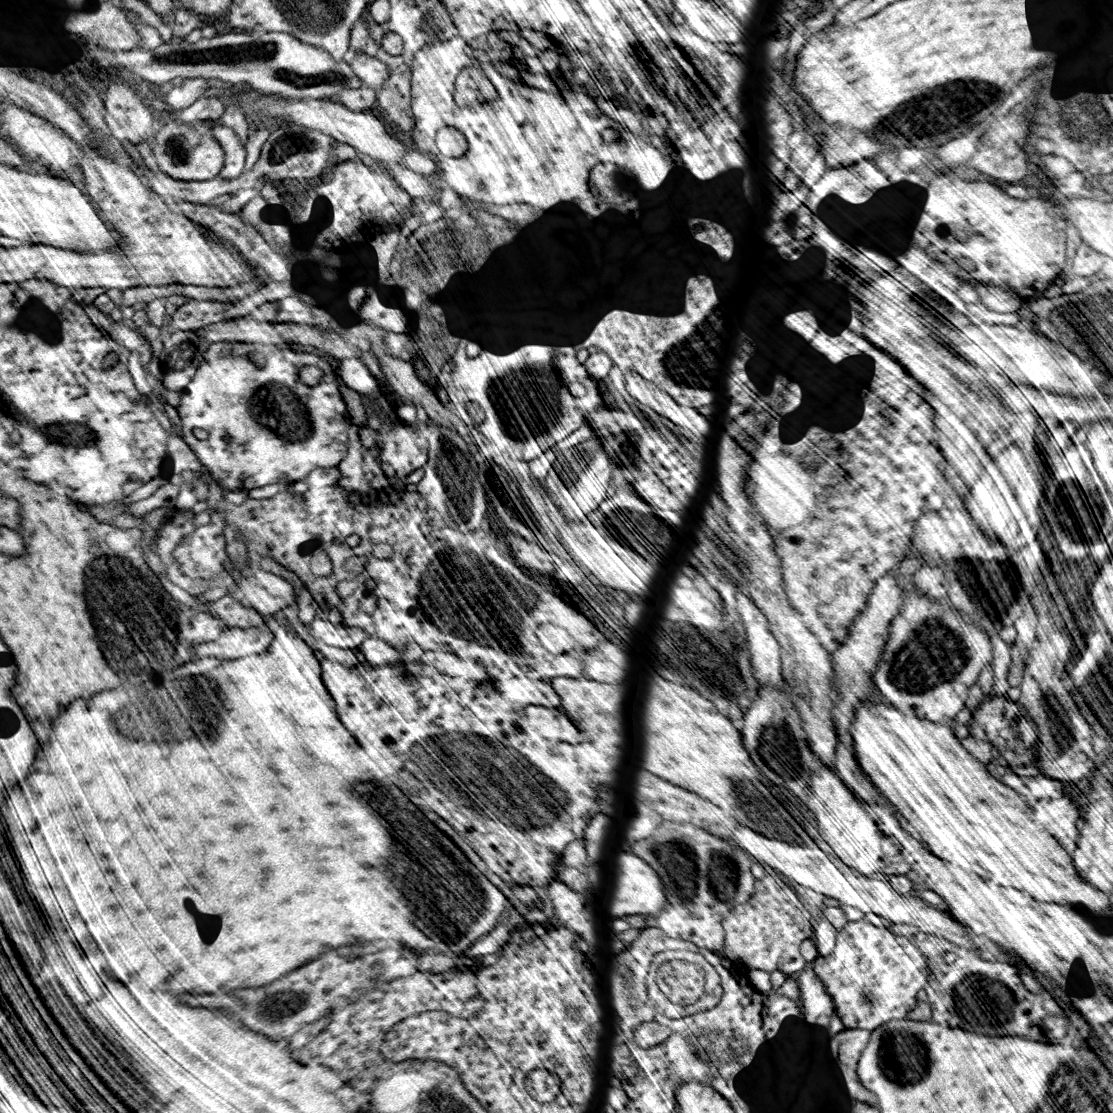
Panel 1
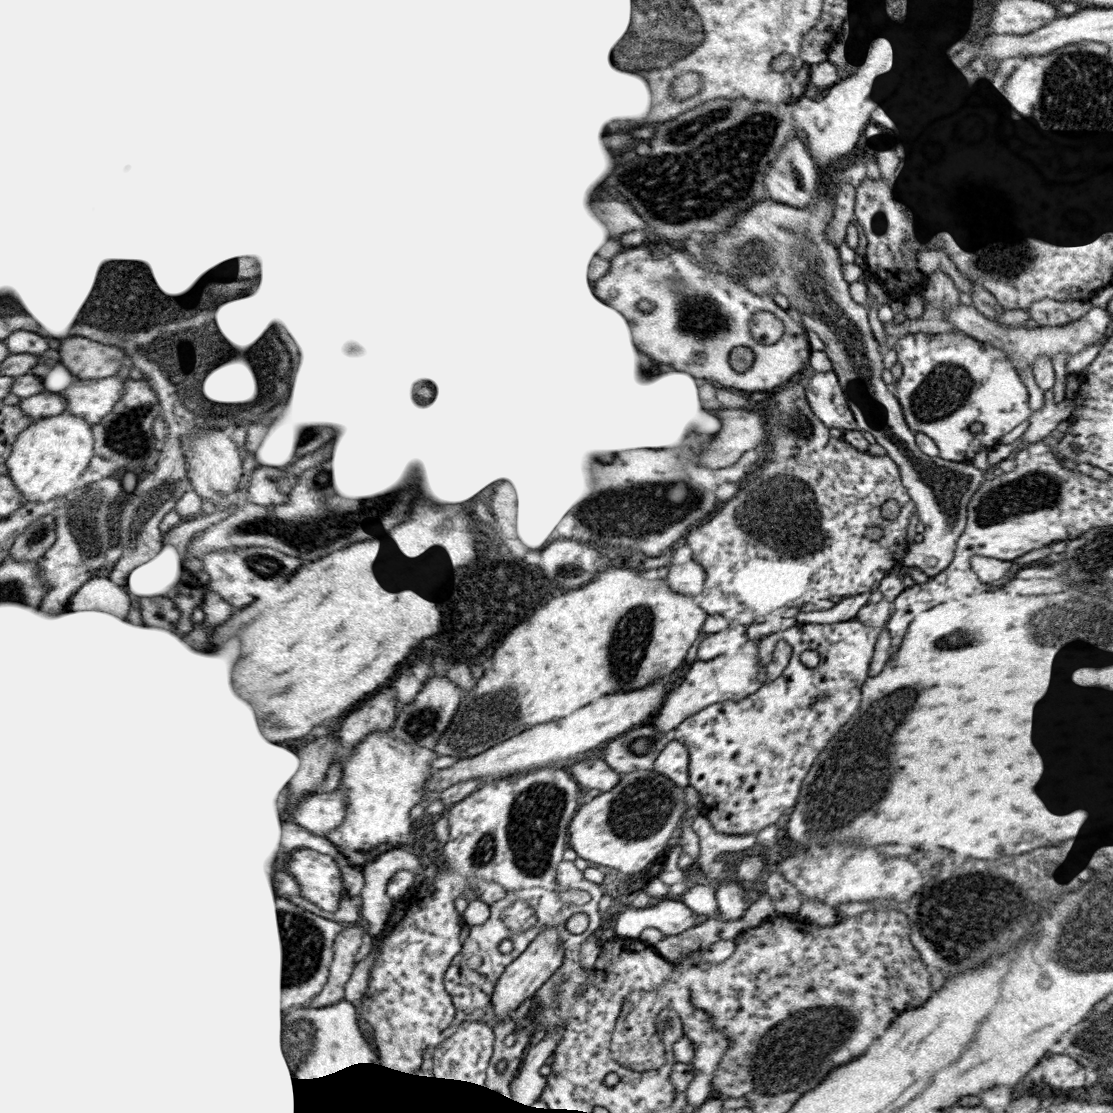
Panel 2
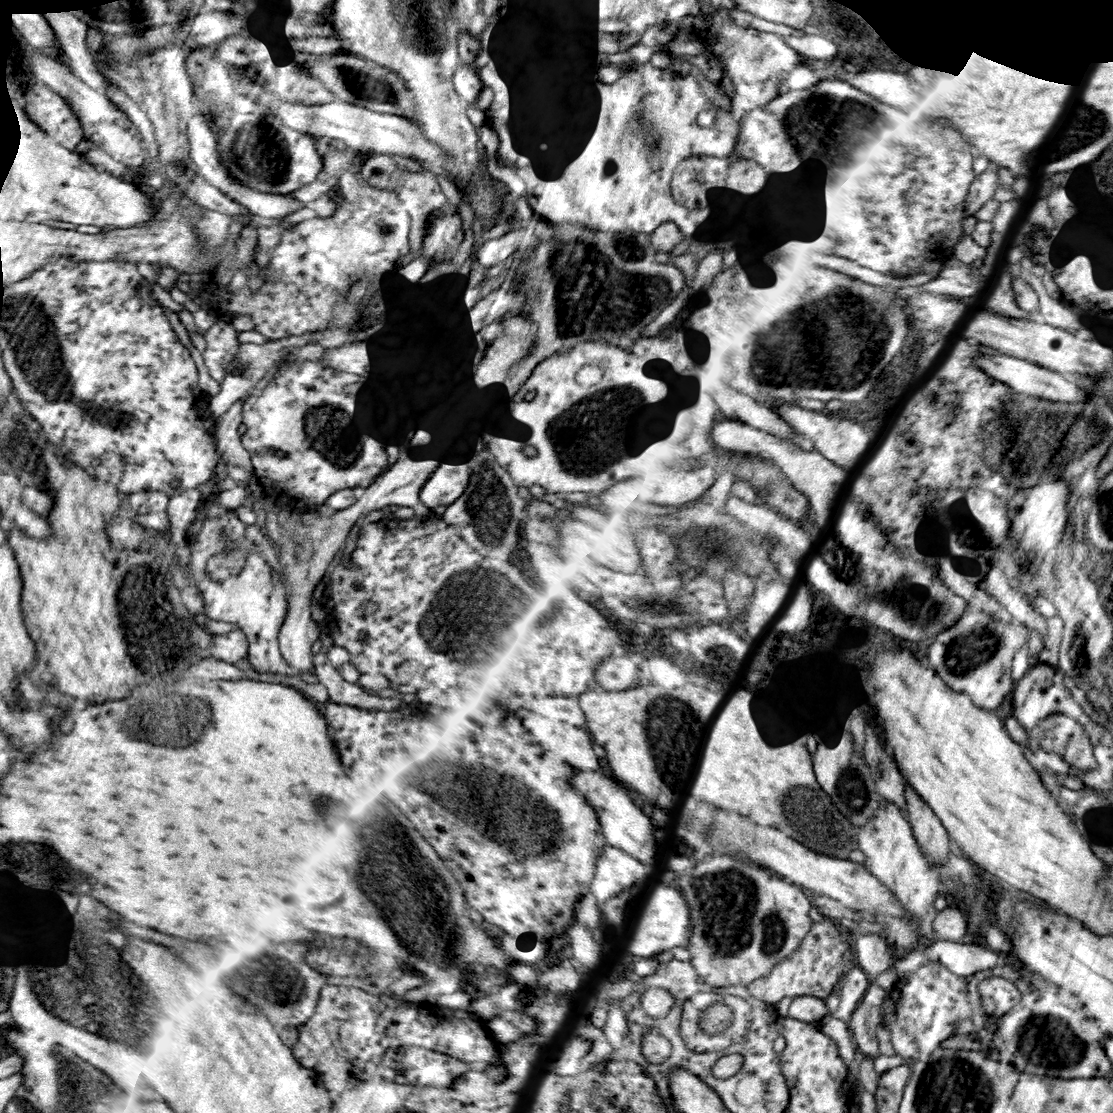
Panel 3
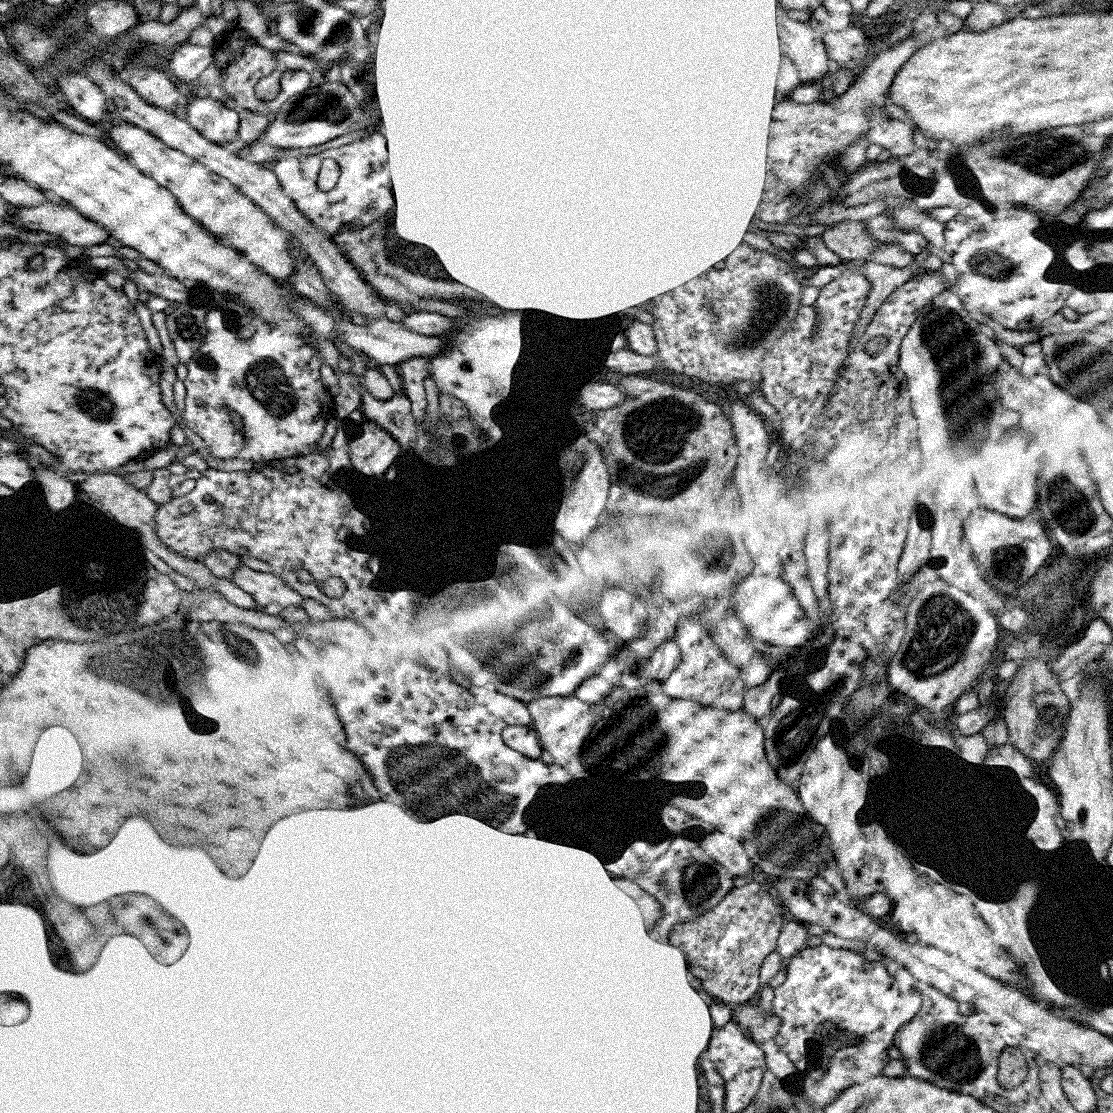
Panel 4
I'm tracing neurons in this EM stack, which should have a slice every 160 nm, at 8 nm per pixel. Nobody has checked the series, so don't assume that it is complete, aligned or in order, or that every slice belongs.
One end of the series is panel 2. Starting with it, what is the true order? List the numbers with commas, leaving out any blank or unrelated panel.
2, 3, 1, 4

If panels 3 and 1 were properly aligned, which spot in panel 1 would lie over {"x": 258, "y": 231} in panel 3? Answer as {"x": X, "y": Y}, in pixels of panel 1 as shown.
{"x": 177, "y": 222}

